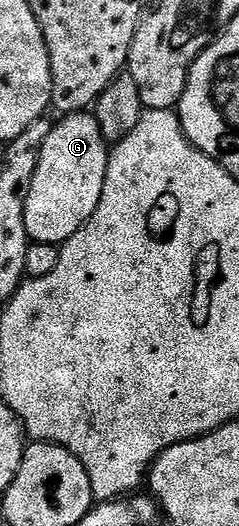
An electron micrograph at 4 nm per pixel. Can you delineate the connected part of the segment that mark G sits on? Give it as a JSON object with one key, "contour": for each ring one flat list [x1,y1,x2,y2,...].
{"contour":[[77,111,74,115,63,115,60,123,52,126,49,137,41,149,41,157,37,161,37,173,33,173,33,185,29,185,29,193,25,197,25,229,28,240,32,243,53,243,61,245,77,229,81,229,93,217,93,209,97,209,97,201,101,201,101,193,105,189,105,173,109,144,103,138,101,125,94,114]]}

